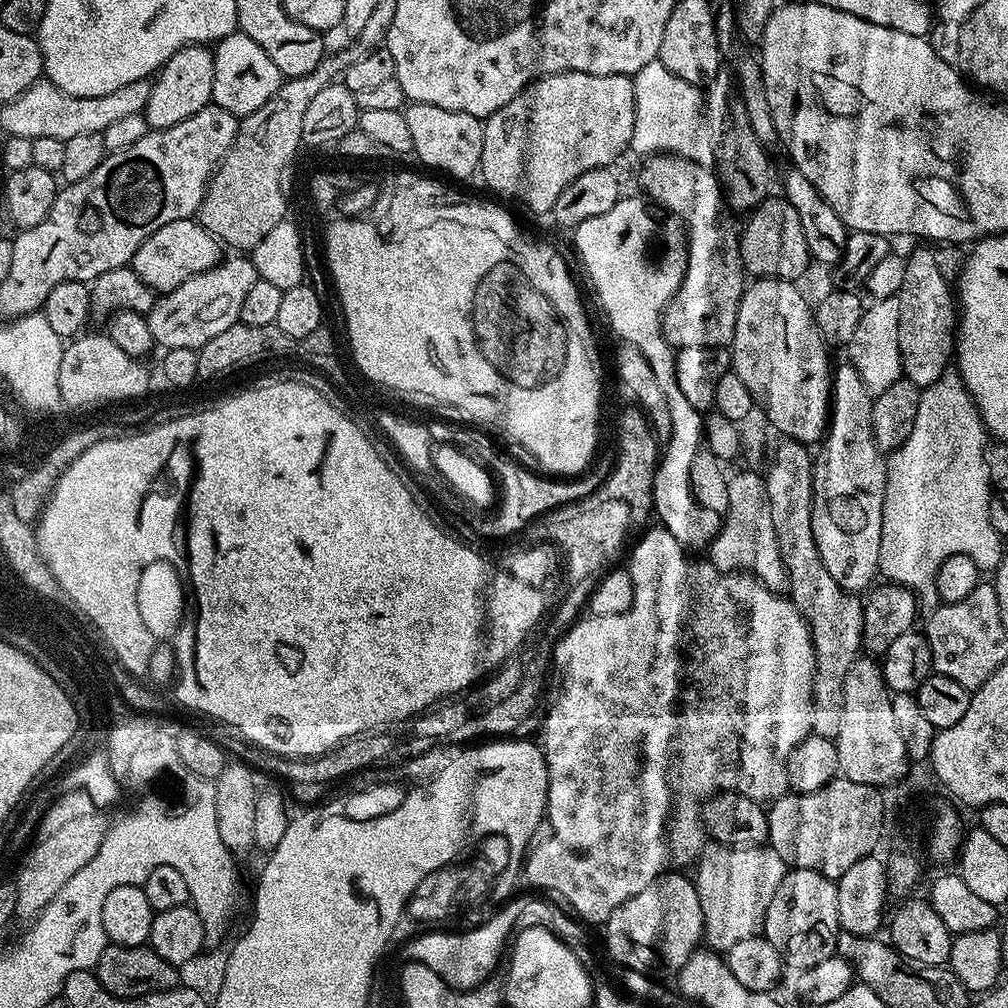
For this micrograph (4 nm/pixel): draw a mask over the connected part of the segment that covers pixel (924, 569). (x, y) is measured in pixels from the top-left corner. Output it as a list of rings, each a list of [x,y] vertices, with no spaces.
[[[949,370],[944,373],[942,378],[938,378],[938,382],[934,382],[928,388],[921,391],[918,414],[914,422],[914,430],[910,430],[910,438],[906,438],[906,442],[902,442],[902,446],[895,449],[887,457],[888,477],[886,478],[886,494],[884,495],[884,505],[882,506],[880,572],[885,581],[901,584],[909,588],[911,592],[915,592],[918,608],[921,613],[930,614],[938,606],[936,575],[938,574],[938,566],[942,566],[942,562],[946,562],[946,558],[950,558],[954,554],[966,554],[970,558],[974,558],[974,562],[981,570],[994,570],[1006,555],[1006,548],[1004,548],[1004,544],[1006,544],[1005,537],[1000,536],[998,530],[994,530],[994,526],[990,523],[990,498],[994,491],[994,479],[987,466],[987,458],[985,456],[986,441],[984,442],[984,436],[986,437],[984,420],[976,409],[976,403],[973,402],[972,396],[968,392],[968,387],[964,385],[964,379],[961,378],[959,371]]]

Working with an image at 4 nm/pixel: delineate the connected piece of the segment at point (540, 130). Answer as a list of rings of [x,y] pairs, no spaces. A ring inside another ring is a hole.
[[[559,72],[542,76],[524,87],[502,110],[484,120],[484,141],[479,175],[500,196],[509,196],[525,204],[532,212],[551,213],[558,194],[586,170],[615,165],[615,160],[629,151],[634,134],[634,82],[622,74],[586,74]]]

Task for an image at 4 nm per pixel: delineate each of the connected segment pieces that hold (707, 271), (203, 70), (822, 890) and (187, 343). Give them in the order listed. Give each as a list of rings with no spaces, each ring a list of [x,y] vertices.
[[[649,156],[640,168],[640,188],[653,205],[673,215],[684,226],[688,238],[688,269],[676,297],[664,309],[662,331],[673,349],[722,348],[732,343],[738,306],[746,287],[740,257],[738,224],[726,210],[726,197],[711,167],[681,156]]]
[[[190,44],[182,51],[174,53],[164,67],[156,73],[152,80],[150,102],[146,102],[143,110],[144,121],[149,129],[178,126],[178,122],[186,122],[198,110],[212,104],[214,90],[214,58],[213,49],[203,44]]]
[[[788,868],[766,911],[762,935],[778,950],[789,969],[803,970],[826,962],[836,955],[841,926],[838,918],[836,881],[818,874],[818,870]]]
[[[232,254],[229,258],[221,259],[210,270],[202,274],[194,274],[182,286],[163,293],[157,299],[156,305],[146,313],[150,334],[161,349],[195,348],[200,347],[210,338],[222,334],[222,330],[230,330],[230,326],[237,324],[242,310],[242,298],[254,286],[258,279],[251,259],[244,254]]]

